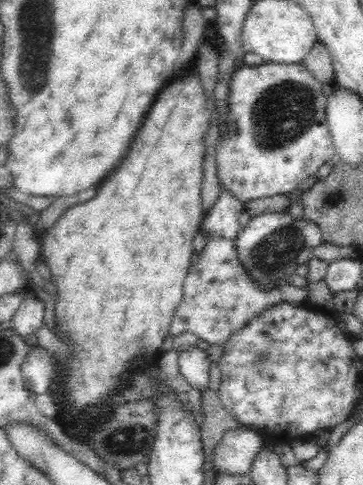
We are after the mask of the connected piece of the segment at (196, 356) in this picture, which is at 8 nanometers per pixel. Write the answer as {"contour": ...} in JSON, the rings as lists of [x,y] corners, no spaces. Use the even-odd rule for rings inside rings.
{"contour":[[[197,345],[182,350],[178,354],[179,371],[189,381],[191,388],[202,391],[209,384],[209,365],[211,360],[207,351]]]}

